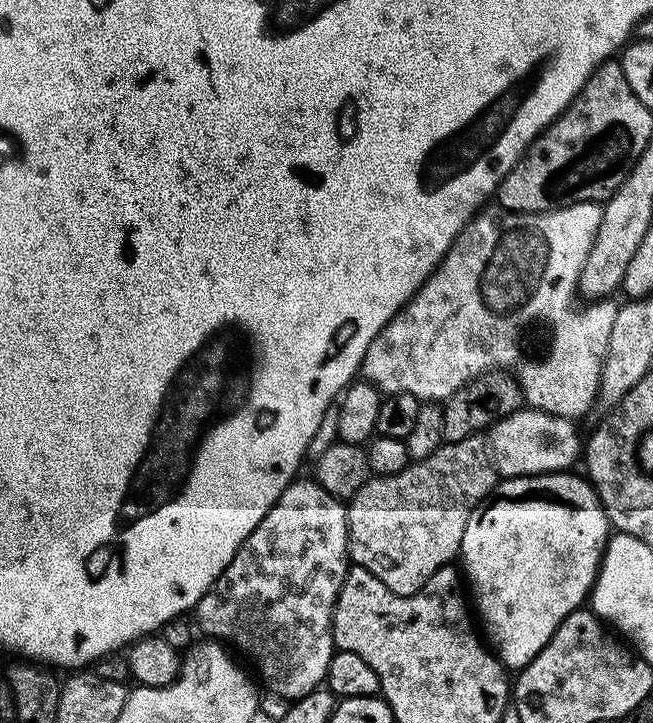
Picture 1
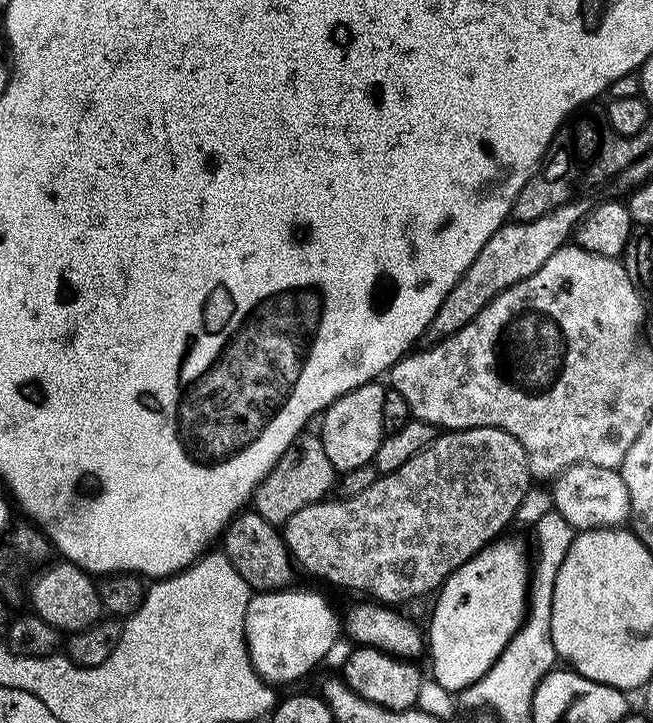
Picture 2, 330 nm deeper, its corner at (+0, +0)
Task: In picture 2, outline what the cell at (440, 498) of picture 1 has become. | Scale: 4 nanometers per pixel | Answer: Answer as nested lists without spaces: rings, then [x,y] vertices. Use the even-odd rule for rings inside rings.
[[[490,426],[481,428],[458,428],[455,430],[444,430],[437,435],[435,440],[430,442],[410,462],[402,462],[398,470],[377,475],[374,486],[362,490],[362,494],[345,496],[343,498],[325,498],[319,500],[317,504],[306,506],[298,510],[298,514],[290,517],[282,526],[284,545],[288,547],[288,553],[292,556],[293,565],[304,572],[309,572],[312,576],[318,576],[328,584],[337,584],[340,588],[353,588],[356,592],[369,592],[373,601],[385,606],[400,606],[407,600],[416,600],[419,596],[435,593],[443,584],[444,579],[452,572],[458,571],[466,561],[474,558],[482,549],[493,540],[497,539],[505,531],[504,527],[515,521],[518,506],[522,506],[522,498],[526,498],[530,485],[533,483],[532,475],[528,469],[528,459],[526,450],[514,434],[506,434],[506,430],[498,430]]]

